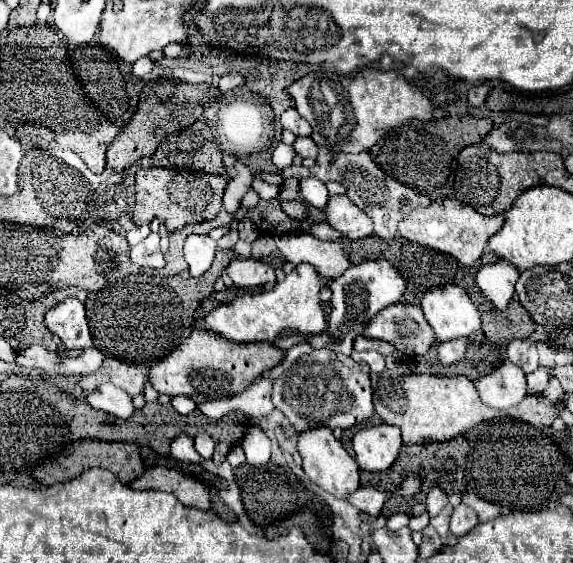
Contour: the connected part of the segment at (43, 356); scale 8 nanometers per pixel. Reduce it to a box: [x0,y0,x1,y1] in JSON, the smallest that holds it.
[17,347,105,377]

